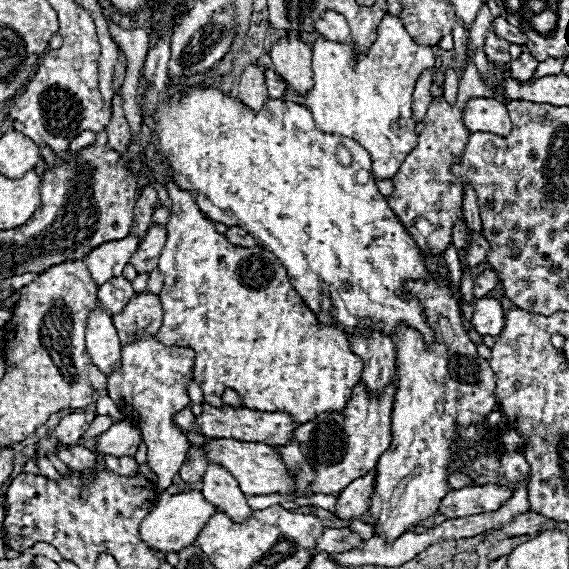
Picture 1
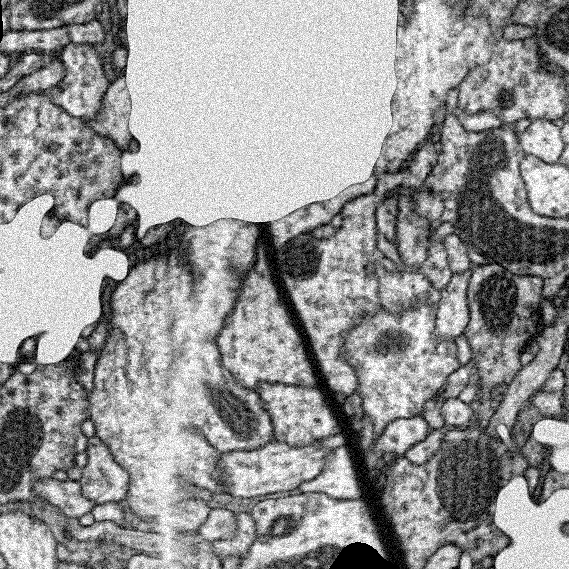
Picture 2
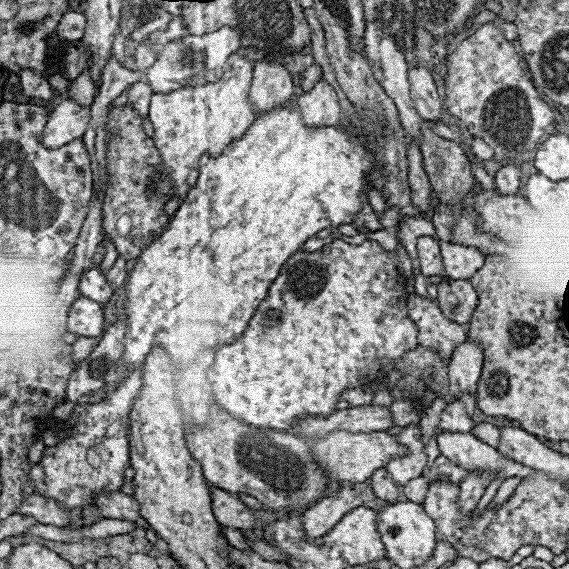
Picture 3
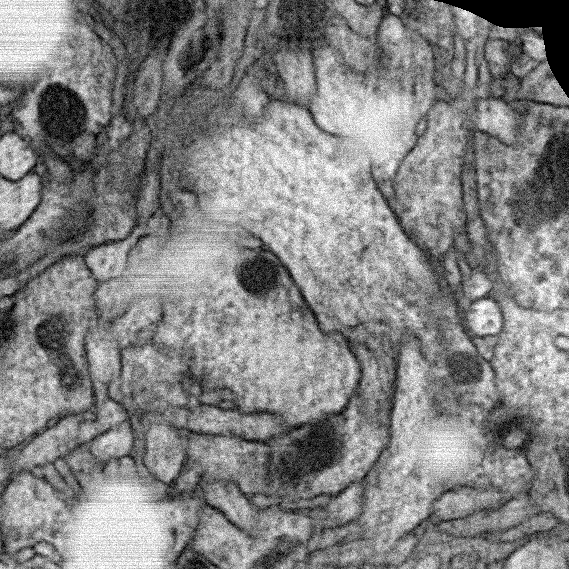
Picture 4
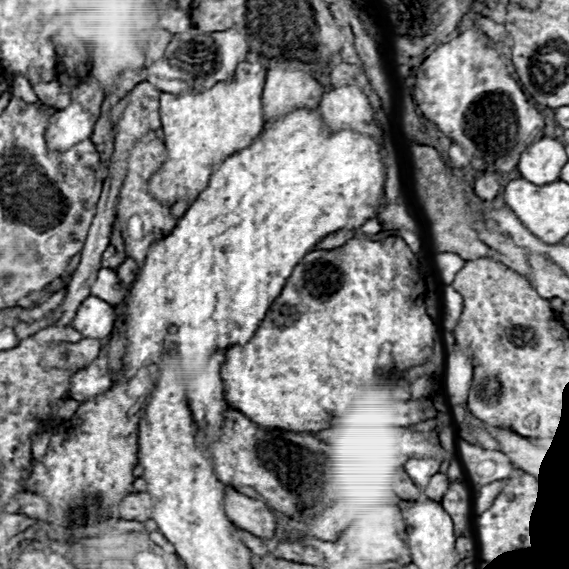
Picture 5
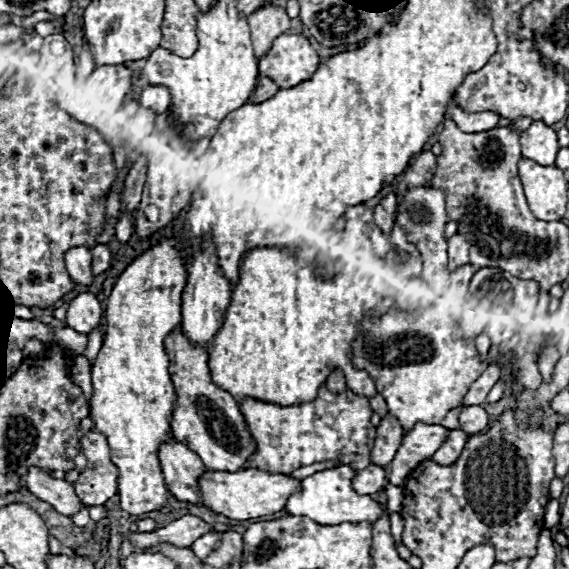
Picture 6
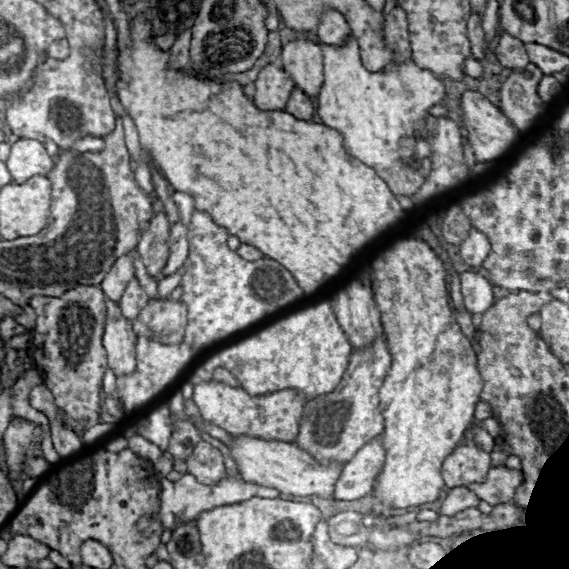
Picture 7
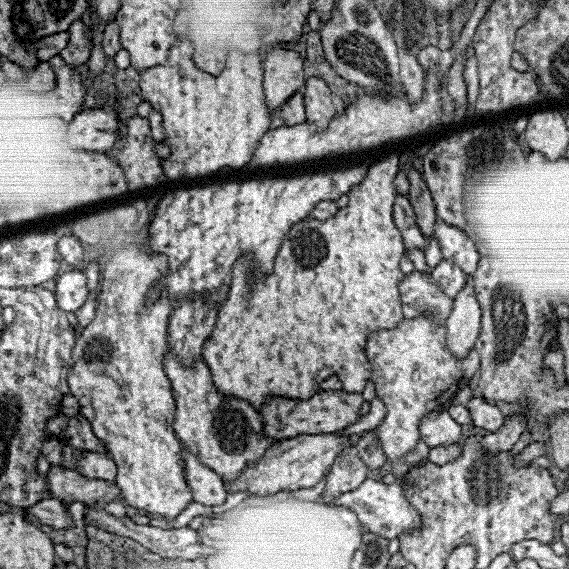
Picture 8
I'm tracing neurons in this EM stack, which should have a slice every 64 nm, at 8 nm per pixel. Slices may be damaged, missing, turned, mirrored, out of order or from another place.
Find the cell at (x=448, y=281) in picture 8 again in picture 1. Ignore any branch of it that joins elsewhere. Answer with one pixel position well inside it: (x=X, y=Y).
(x=113, y=296)

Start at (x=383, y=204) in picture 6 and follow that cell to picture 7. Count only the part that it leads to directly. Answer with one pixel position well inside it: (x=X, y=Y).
(x=177, y=255)

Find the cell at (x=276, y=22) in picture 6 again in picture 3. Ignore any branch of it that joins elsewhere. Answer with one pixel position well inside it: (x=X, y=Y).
(x=273, y=87)

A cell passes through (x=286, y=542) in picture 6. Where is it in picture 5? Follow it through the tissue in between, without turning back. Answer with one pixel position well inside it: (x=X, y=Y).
(x=378, y=536)

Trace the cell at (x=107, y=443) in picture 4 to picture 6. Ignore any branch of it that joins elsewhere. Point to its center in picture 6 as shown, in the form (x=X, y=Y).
(x=418, y=446)

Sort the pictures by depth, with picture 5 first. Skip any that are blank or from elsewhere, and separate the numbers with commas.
5, 3, 4, 1, 8, 7, 2, 6

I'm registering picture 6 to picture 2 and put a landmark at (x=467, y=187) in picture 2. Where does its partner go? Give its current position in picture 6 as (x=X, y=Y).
(x=466, y=189)

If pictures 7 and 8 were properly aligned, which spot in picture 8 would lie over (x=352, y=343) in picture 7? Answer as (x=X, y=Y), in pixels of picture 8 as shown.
(x=199, y=344)

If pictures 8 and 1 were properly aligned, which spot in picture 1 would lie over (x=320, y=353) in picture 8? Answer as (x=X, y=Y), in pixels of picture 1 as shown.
(x=245, y=366)

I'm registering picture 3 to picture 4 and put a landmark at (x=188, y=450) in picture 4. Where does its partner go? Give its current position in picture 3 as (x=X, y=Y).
(x=380, y=450)

